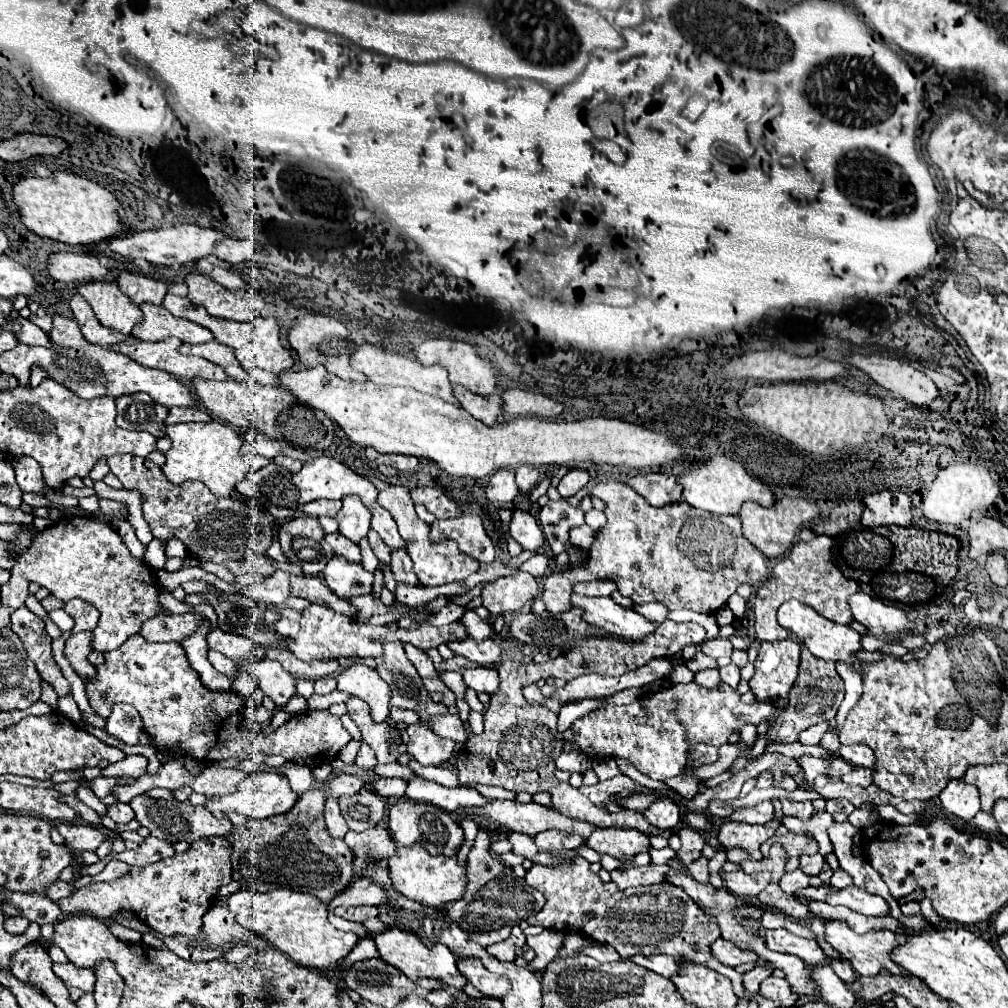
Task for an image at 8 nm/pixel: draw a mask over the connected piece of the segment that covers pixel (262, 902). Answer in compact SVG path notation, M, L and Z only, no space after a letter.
M238 890L228 896L228 908L234 912L236 922L246 930L262 934L272 946L282 950L290 960L308 968L328 968L344 960L356 946L358 936L354 932L342 932L328 922L328 908L318 898L294 890L272 890L266 894Z

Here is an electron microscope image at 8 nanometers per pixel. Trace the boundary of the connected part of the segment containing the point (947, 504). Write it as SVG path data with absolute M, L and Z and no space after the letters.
M952 464L938 472L936 480L930 486L930 492L926 494L926 498L922 502L922 512L932 522L962 526L968 522L972 512L984 512L984 510L992 508L998 494L1000 494L1000 488L984 466Z

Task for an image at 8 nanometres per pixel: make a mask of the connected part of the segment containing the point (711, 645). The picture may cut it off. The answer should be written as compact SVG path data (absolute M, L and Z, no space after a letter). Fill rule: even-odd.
M714 638L714 640L706 640L702 644L702 652L706 656L712 656L712 658L722 658L722 656L730 656L732 654L732 644L730 640L726 638Z

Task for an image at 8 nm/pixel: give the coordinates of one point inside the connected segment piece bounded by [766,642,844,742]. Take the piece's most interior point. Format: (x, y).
(816, 695)

